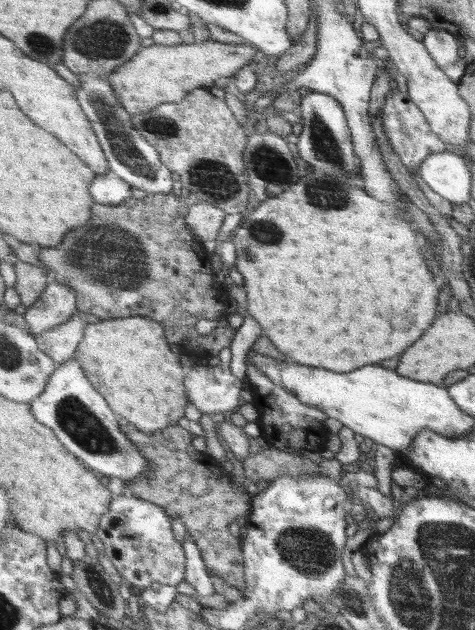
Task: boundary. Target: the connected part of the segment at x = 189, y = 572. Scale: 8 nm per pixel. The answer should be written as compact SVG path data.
M188 531L182 548L185 552L185 558L187 558L184 581L187 581L198 594L213 595L213 593L215 593L213 582L211 582L211 578L209 578L210 575L204 566L199 548L193 541L193 538L188 534Z

